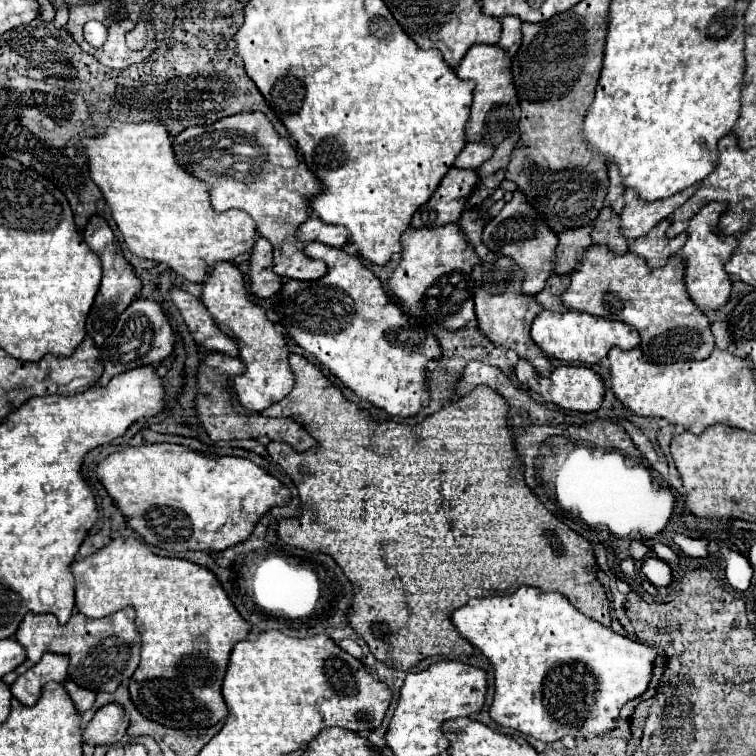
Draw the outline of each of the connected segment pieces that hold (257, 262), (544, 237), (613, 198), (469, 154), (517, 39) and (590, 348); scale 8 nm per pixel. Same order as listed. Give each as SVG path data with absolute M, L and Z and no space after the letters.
M256 238L248 260L248 278L250 278L250 290L258 298L268 298L276 294L278 288L282 286L282 278L272 272L270 264L272 264L270 242L266 238Z
M514 192L512 200L504 204L500 214L486 224L482 240L492 252L512 258L526 272L522 280L524 294L532 296L534 292L540 292L546 286L546 278L552 274L554 248L558 244L558 238L554 236L554 232L550 232L550 228L546 228L546 224L542 224L542 220L534 214L534 210L520 192Z
M608 166L608 178L610 178L610 186L608 186L608 194L606 194L606 204L614 210L614 212L622 212L622 196L624 196L624 188L622 182L618 180L618 170L612 166Z
M466 144L464 150L454 160L454 168L462 170L476 170L482 162L486 162L492 156L494 148L486 148L482 144Z
M504 16L500 22L502 22L502 38L500 38L498 46L502 50L506 50L510 56L514 56L520 42L522 42L522 34L520 34L522 22L514 16Z
M542 310L534 322L530 336L534 344L550 358L556 358L566 364L596 364L600 362L612 346L618 346L622 350L632 350L638 346L640 336L634 328L630 328L624 322L608 320L608 318L596 318L582 312L564 312L556 314L550 310Z

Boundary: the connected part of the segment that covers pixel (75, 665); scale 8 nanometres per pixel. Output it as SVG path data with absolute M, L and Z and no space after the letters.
M124 608L98 620L74 614L66 626L60 626L50 614L30 612L24 616L16 632L16 640L32 662L38 662L44 652L68 656L68 678L72 678L80 688L88 688L92 692L114 692L118 684L130 680L140 662L140 634L134 624L134 608Z

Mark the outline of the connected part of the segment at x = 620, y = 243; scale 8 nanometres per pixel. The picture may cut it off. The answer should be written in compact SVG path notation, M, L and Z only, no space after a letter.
M610 208L600 210L592 228L592 240L594 244L608 246L614 254L628 252L628 240L618 232L618 214L614 214Z

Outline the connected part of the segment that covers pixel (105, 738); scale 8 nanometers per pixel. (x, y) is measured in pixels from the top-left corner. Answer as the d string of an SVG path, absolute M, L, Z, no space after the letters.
M116 704L102 706L84 730L84 744L94 742L94 746L114 746L122 740L128 728L128 716Z

